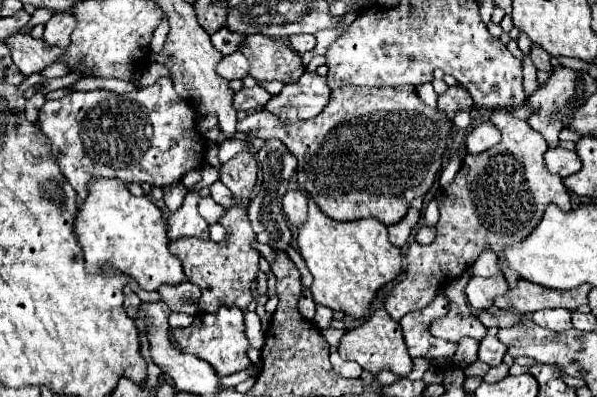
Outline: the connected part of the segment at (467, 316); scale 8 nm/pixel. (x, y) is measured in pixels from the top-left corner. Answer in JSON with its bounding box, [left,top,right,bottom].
[430,271,486,341]

